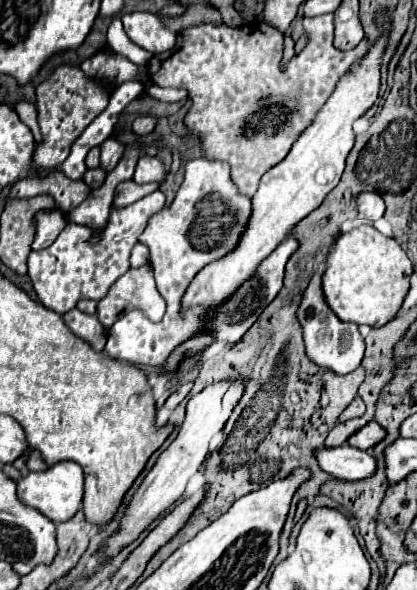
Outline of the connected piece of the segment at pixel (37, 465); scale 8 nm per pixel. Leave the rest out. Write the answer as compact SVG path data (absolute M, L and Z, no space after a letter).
M28 449L26 455L28 455L28 461L26 461L26 469L28 471L42 471L42 469L46 469L46 463L42 461L42 457L40 457L38 451Z

